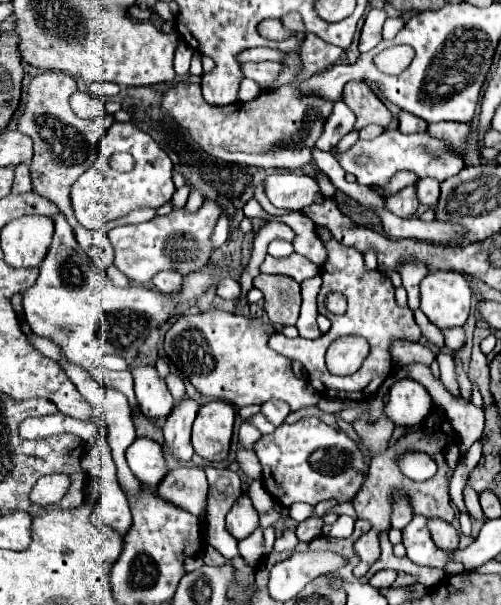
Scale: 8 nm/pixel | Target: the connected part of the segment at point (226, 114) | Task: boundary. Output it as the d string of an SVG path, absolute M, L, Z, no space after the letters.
M306 34L306 40L300 48L302 68L294 82L282 84L276 90L264 90L250 102L234 102L226 106L206 104L200 92L200 84L178 82L162 96L160 112L176 120L176 124L184 128L192 140L202 146L204 152L224 162L260 168L304 168L312 162L312 150L324 130L334 102L316 94L302 94L298 88L314 74L334 66L342 52L342 48L326 44L314 34Z

